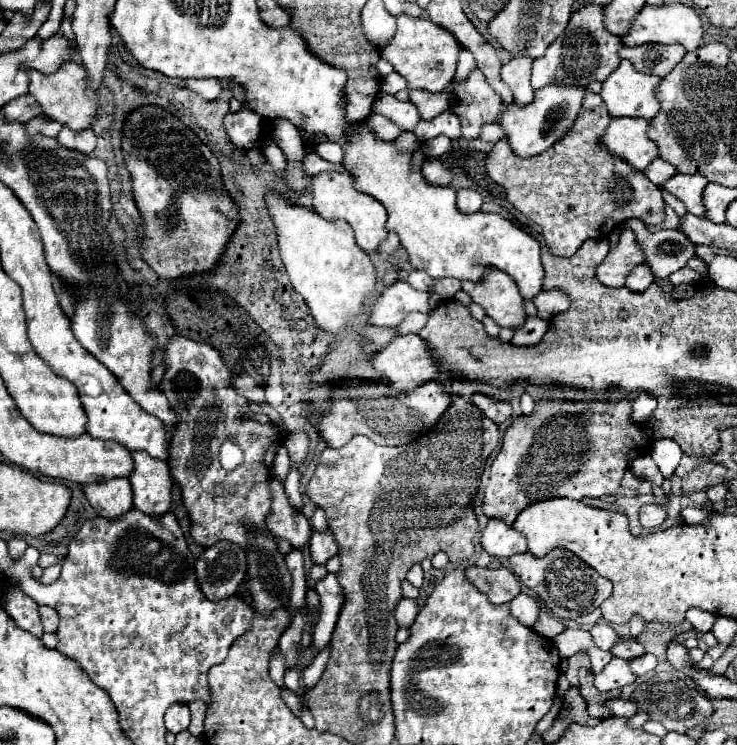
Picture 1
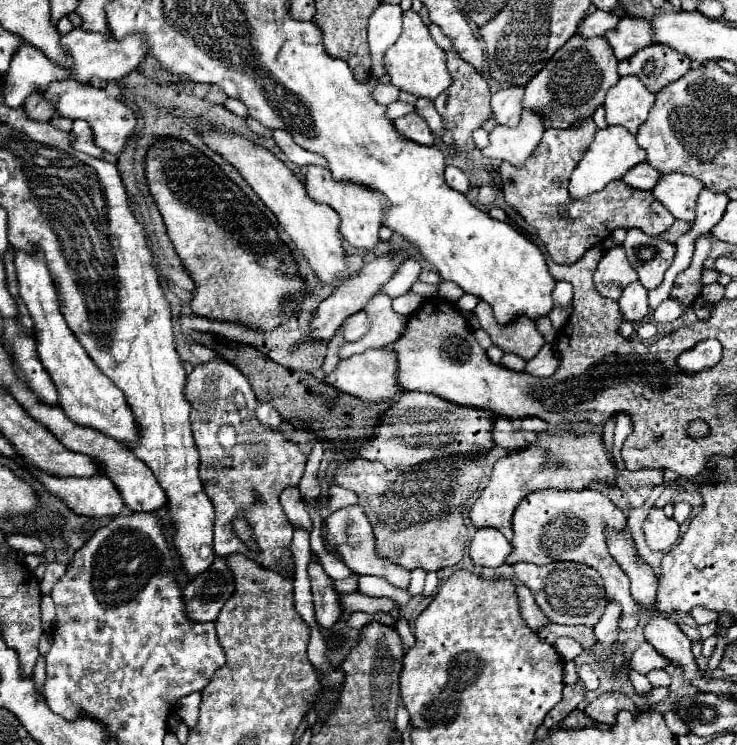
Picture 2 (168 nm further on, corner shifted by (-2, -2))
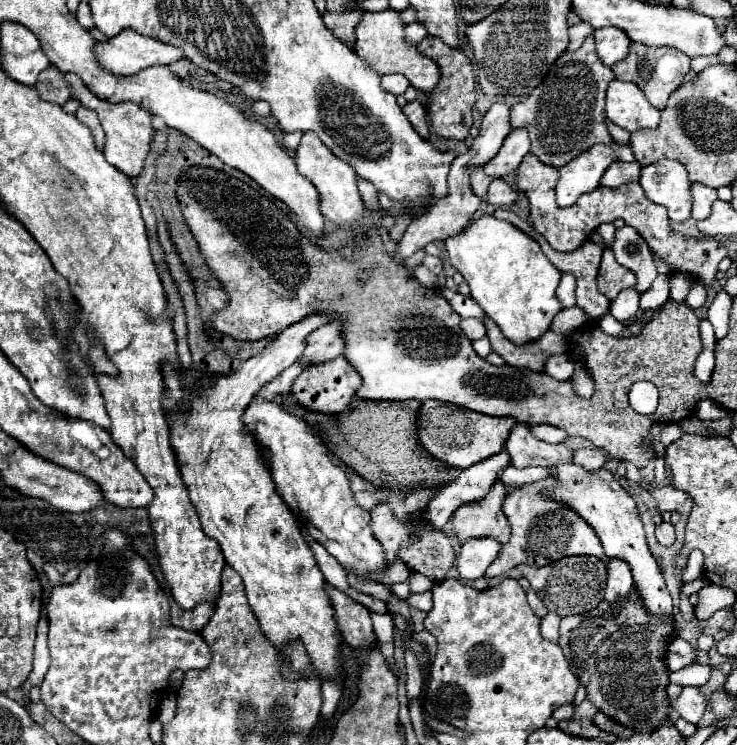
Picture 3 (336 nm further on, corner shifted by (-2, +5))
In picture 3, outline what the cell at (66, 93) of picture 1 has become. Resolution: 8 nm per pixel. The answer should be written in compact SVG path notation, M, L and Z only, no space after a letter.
M65 74L65 80L67 84L71 86L73 90L73 98L81 100L83 106L91 108L97 112L99 116L99 122L105 130L105 136L107 136L107 142L105 142L105 148L103 148L103 154L107 158L109 164L117 166L117 170L121 170L123 174L127 174L129 178L137 178L141 176L143 172L143 166L145 166L145 158L149 154L149 148L151 148L151 142L153 142L153 134L155 134L155 128L153 128L153 116L149 112L145 112L141 106L133 104L133 102L121 102L121 104L111 104L107 100L101 100L97 98L83 82L77 74Z

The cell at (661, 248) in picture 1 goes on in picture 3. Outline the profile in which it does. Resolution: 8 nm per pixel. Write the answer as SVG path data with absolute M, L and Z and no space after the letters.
M623 226L615 232L615 240L611 244L611 250L615 254L615 260L629 268L637 276L637 292L643 294L651 288L657 268L655 268L655 256L647 248L645 240L637 234L637 230Z

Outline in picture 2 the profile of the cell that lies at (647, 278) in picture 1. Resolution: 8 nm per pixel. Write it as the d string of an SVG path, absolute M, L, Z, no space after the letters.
M633 281L623 289L623 295L619 297L619 307L621 313L627 321L639 321L645 317L649 303L647 303L647 289L639 283Z

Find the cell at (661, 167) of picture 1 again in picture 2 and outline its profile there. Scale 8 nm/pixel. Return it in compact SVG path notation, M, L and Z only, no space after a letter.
M639 163L629 173L623 175L623 181L635 189L653 189L653 185L661 179L661 171L653 169L649 163Z

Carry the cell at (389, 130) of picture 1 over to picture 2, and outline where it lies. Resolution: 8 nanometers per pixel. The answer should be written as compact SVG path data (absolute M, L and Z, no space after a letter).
M417 113L399 117L399 119L393 121L393 125L395 125L395 129L397 129L403 137L407 137L407 139L411 139L411 141L415 141L415 143L433 145L433 141L435 141L435 137L433 137L433 133L429 131L427 123L425 123Z

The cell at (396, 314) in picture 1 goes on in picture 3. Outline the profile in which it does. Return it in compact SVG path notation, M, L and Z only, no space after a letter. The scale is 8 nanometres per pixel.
M335 320L309 334L309 338L305 340L303 356L299 360L305 368L309 368L329 362L341 356L343 352L345 352L345 342L341 336L341 320Z

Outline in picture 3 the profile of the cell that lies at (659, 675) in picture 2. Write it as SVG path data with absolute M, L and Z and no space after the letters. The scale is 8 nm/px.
M691 664L679 672L671 672L669 674L669 680L673 684L679 684L679 686L695 686L695 688L701 688L707 680L709 680L709 674L711 674L711 666L707 664Z

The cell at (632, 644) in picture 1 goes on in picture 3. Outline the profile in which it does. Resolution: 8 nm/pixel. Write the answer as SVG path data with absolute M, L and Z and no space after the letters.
M673 638L673 642L669 644L669 652L667 652L665 662L671 672L681 670L681 668L695 662L695 648L689 642L685 642L683 638Z

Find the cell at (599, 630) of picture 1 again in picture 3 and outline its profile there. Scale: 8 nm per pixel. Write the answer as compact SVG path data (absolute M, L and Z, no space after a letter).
M613 558L607 564L609 578L607 578L607 588L605 588L605 600L607 602L617 602L621 598L627 598L631 586L633 586L633 576L629 570L627 562L621 562L621 558Z

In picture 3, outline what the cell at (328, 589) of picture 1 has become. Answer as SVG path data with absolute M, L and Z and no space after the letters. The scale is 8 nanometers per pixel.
M425 592L425 594L414 594L407 600L407 604L409 606L415 606L417 610L421 610L421 612L425 612L427 614L427 610L431 608L431 604L433 604L433 600L431 600L431 592Z

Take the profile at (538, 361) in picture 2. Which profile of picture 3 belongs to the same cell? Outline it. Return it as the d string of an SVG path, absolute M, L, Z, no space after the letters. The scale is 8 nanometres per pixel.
M559 354L559 356L551 356L545 364L545 374L553 376L555 380L567 382L573 376L575 370L575 362L569 354Z

